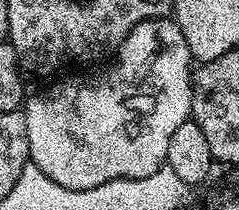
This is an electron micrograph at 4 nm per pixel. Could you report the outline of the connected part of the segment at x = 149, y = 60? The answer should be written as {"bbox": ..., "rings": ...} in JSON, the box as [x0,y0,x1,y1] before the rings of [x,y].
{"bbox":[22,17,194,190],"rings":[[[171,17],[148,18],[145,22],[137,24],[126,36],[126,40],[120,45],[120,49],[116,51],[108,64],[109,66],[105,70],[96,70],[93,74],[76,74],[73,78],[62,79],[61,82],[56,82],[53,86],[38,91],[33,98],[31,95],[22,107],[26,116],[26,136],[30,140],[28,157],[31,165],[38,167],[42,172],[46,172],[46,176],[50,176],[50,180],[54,180],[54,184],[62,184],[62,188],[85,190],[86,188],[98,188],[98,184],[106,184],[110,180],[118,180],[119,178],[138,180],[146,176],[154,176],[154,172],[158,172],[161,166],[167,163],[170,136],[174,136],[174,131],[183,122],[191,119],[194,59],[186,44],[186,36],[182,36],[178,24]]]}

